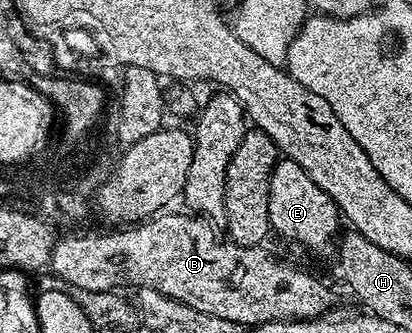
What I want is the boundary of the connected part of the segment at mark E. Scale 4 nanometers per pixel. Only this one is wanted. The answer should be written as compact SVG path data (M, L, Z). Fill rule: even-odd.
M284 157L278 158L271 173L268 209L269 225L276 234L278 231L283 238L306 247L313 255L329 255L332 251L334 254L334 239L342 230L340 227L343 227L343 216L333 198L323 193L323 189L319 189L319 185L315 185L311 177L307 177L303 165Z

